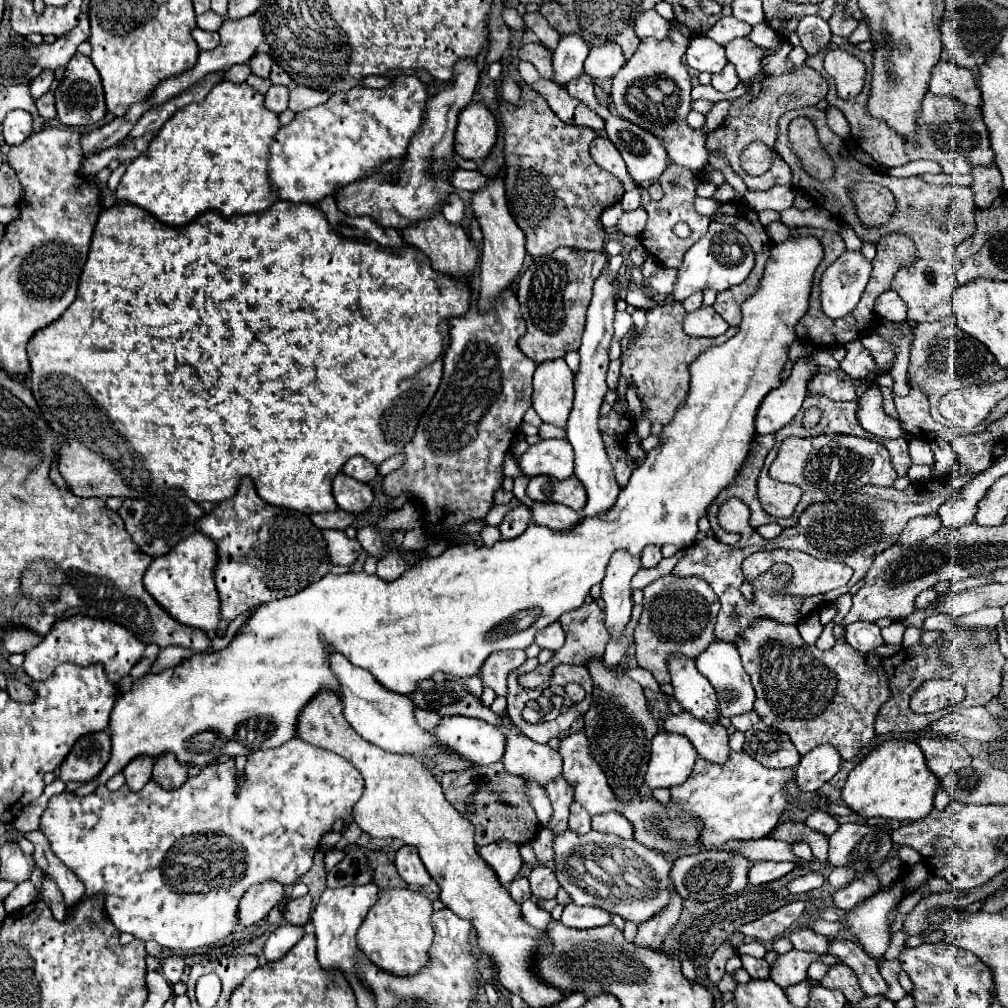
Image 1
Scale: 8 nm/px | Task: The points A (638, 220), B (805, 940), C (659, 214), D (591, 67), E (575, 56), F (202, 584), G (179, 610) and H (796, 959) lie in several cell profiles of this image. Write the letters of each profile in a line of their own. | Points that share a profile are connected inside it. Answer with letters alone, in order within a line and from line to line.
A
B
C
D
E
F G
H

